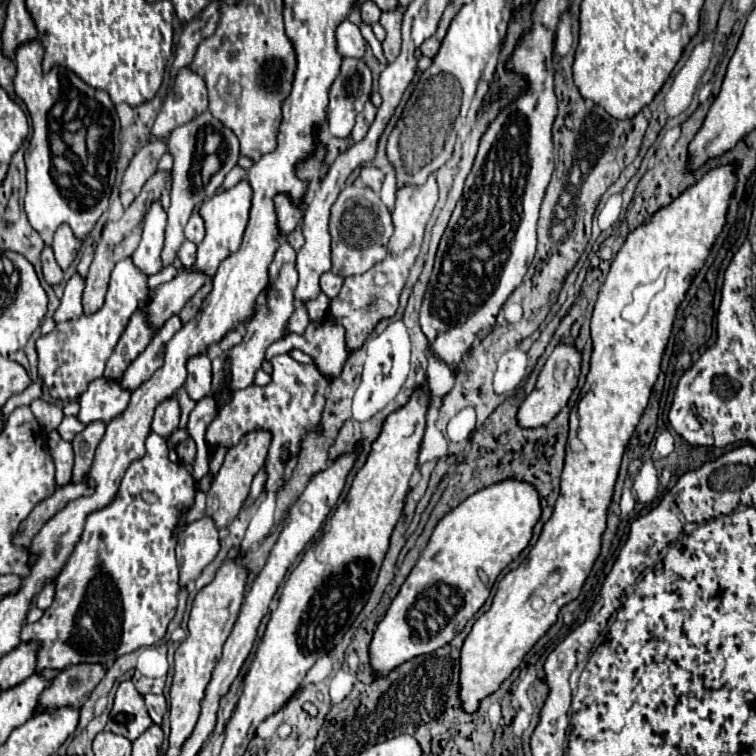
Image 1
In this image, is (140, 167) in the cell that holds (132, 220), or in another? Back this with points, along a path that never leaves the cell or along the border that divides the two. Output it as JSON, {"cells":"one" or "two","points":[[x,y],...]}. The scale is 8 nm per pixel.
{"cells":"two","points":[[125,209],[138,197],[146,180],[157,170]]}

